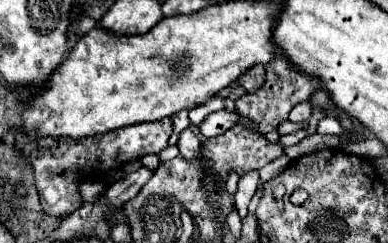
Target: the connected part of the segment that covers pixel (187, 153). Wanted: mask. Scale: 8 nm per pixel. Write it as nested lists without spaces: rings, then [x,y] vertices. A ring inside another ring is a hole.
[[[183,129],[179,133],[179,141],[177,141],[177,147],[179,147],[179,153],[183,159],[195,159],[199,155],[199,139],[197,135],[191,131],[191,129]]]

